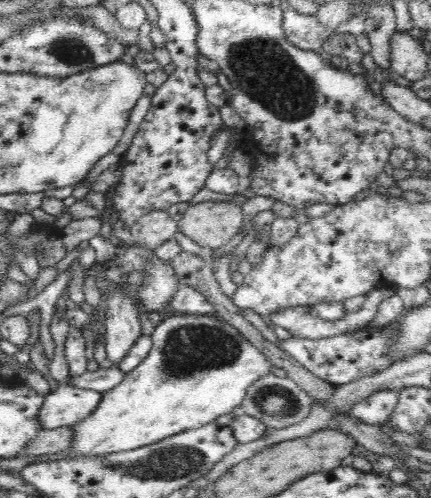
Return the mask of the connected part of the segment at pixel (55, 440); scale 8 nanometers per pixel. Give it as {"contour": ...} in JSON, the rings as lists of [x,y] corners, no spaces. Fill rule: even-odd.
{"contour":[[[61,426],[53,430],[41,429],[34,439],[31,439],[23,456],[52,455],[71,448],[74,435],[72,426]]]}

